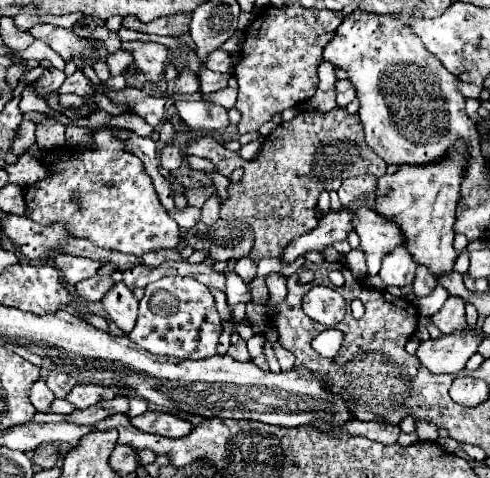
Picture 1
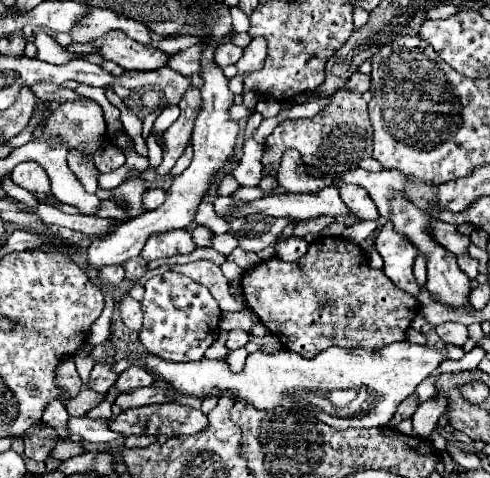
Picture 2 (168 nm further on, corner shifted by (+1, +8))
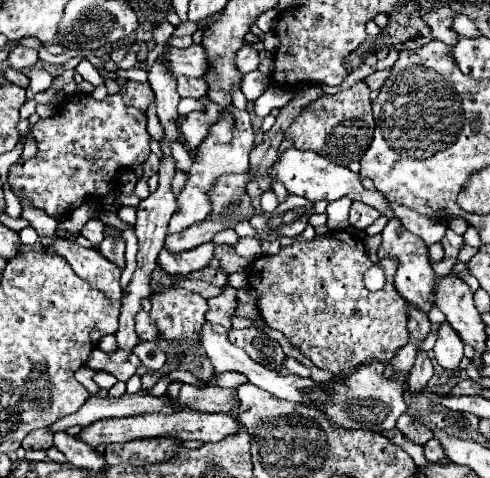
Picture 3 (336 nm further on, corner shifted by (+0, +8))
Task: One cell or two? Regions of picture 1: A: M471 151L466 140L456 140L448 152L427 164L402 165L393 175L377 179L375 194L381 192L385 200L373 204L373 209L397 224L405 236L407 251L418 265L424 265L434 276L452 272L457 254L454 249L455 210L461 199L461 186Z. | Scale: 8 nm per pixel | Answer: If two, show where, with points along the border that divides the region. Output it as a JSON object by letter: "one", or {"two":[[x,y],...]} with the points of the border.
{"A":"one"}

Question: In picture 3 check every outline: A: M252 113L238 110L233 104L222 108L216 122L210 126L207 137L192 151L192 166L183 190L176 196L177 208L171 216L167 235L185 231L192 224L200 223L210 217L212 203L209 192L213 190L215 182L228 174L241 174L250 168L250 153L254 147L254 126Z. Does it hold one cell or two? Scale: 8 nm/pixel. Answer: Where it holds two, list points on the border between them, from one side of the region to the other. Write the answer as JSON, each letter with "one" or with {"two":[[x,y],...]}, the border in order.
{"A":"one"}

